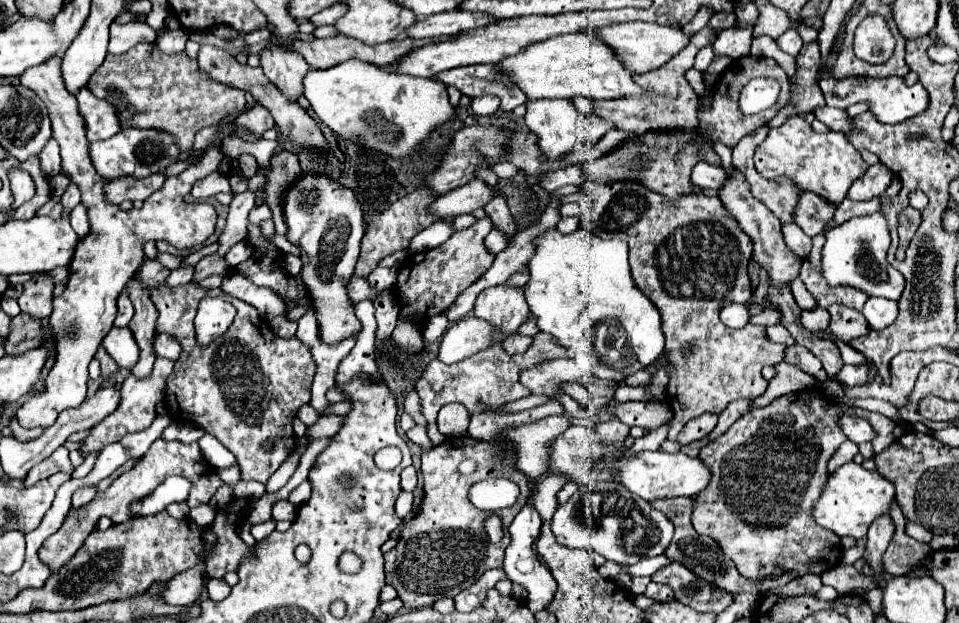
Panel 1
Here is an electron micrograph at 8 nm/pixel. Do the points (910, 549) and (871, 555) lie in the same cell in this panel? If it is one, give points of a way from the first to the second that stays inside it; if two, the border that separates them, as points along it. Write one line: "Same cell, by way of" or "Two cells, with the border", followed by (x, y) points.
Two cells, with the border (884, 572), (881, 559), (895, 534), (895, 524), (889, 514)

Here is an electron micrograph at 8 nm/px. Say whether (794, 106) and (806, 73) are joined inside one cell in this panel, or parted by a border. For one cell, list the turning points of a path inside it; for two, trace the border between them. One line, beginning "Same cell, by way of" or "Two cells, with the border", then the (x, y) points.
Same cell, by way of (808, 92)

